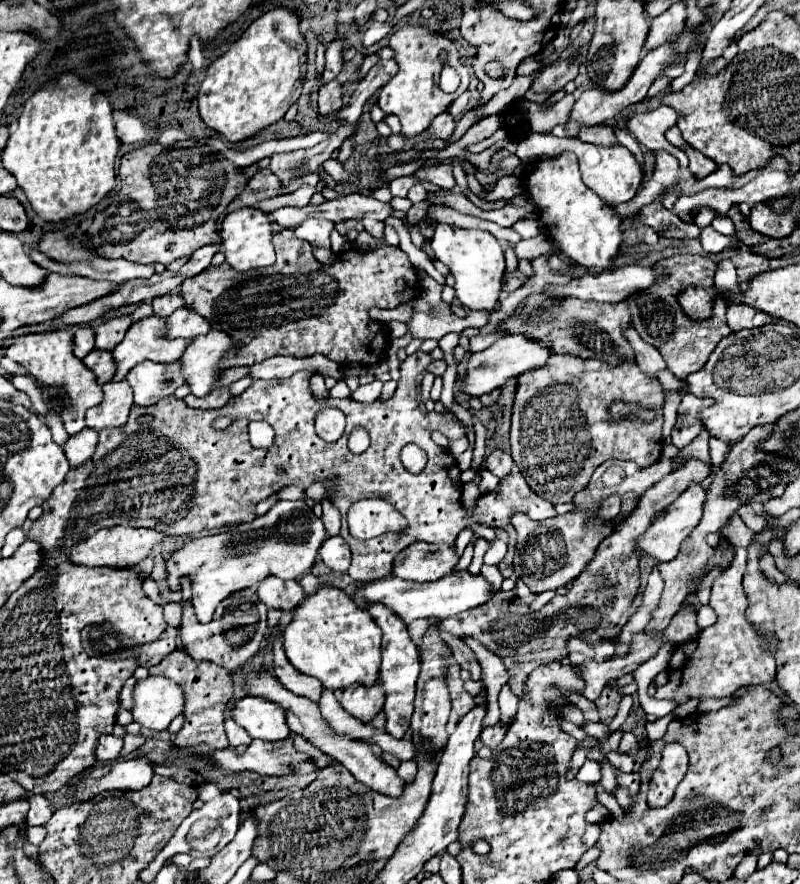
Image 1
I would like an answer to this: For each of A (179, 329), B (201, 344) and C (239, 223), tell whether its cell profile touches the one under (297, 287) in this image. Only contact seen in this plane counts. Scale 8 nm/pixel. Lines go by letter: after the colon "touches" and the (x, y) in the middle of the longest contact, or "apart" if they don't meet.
A: touches (199, 314)
B: touches (228, 352)
C: touches (259, 267)

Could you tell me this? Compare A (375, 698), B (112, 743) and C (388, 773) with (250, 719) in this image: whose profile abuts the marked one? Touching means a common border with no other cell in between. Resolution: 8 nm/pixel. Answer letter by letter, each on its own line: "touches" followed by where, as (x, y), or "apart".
A: apart
B: apart
C: touches (277, 704)

